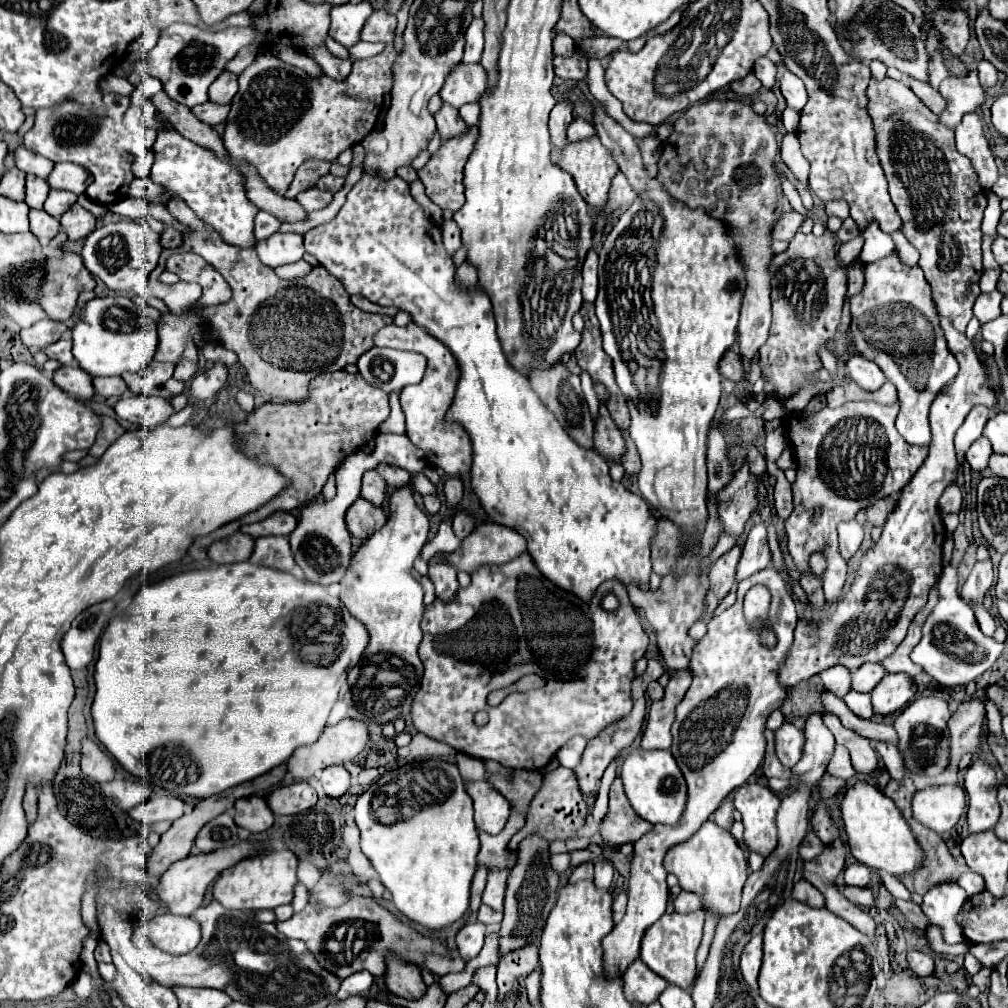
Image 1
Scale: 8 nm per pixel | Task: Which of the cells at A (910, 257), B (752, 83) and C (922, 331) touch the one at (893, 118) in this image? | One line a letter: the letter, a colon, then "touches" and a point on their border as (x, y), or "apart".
A: touches (912, 245)
B: apart
C: touches (930, 289)

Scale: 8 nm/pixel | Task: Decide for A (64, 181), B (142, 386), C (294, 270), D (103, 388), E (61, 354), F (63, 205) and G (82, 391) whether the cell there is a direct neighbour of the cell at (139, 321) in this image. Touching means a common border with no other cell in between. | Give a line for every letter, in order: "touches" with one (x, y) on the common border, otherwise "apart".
A: apart
B: touches (139, 369)
C: apart
D: touches (106, 376)
E: touches (71, 348)
F: apart
G: touches (83, 370)

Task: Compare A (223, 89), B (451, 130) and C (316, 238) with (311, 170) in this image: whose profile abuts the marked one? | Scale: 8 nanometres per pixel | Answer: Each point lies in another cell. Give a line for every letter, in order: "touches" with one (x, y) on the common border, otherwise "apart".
A: apart
B: apart
C: apart

